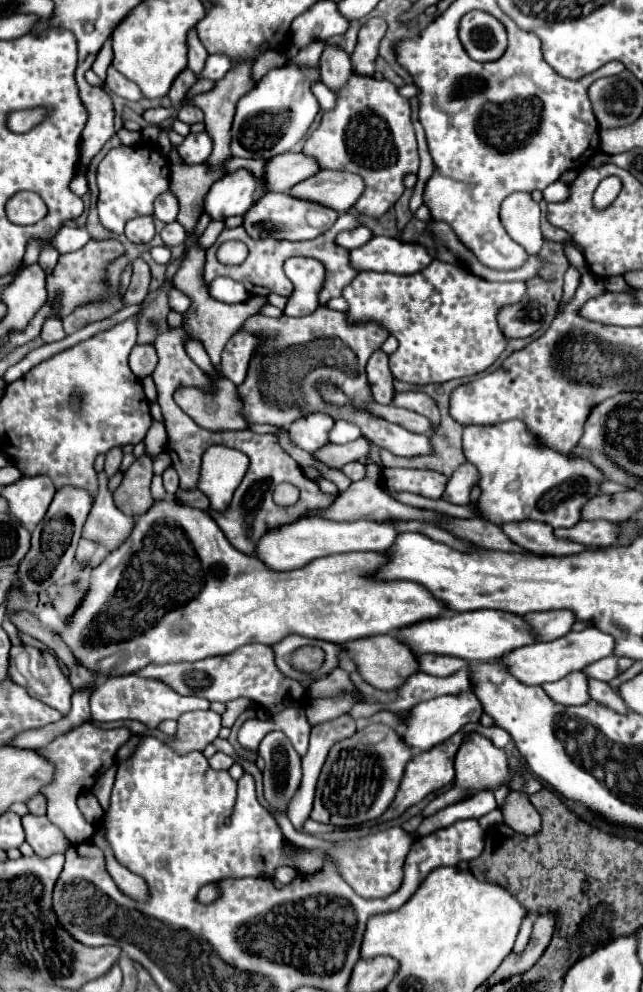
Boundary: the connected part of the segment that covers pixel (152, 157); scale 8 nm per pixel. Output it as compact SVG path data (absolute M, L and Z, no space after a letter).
M151 141L151 153L141 153L133 145L119 145L113 147L97 167L97 187L99 187L99 219L101 223L111 229L113 233L124 233L125 223L137 215L151 215L153 213L153 199L167 191L171 163L165 155L157 153L159 147Z

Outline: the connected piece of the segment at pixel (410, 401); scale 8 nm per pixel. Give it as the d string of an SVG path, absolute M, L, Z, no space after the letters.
M403 391L403 393L395 393L391 405L417 411L421 415L427 415L429 419L435 419L435 423L439 423L439 407L437 407L435 399L429 397L423 391Z

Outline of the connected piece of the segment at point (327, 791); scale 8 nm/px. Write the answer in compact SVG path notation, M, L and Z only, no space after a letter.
M369 725L351 739L339 741L319 775L311 819L341 829L377 821L391 805L411 755L413 751L399 743L399 733L385 725Z

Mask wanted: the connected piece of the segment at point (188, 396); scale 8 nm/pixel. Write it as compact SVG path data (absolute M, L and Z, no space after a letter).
M211 379L211 391L197 387L179 387L175 403L201 427L217 429L247 429L247 421L239 417L241 403L235 385L229 379Z

